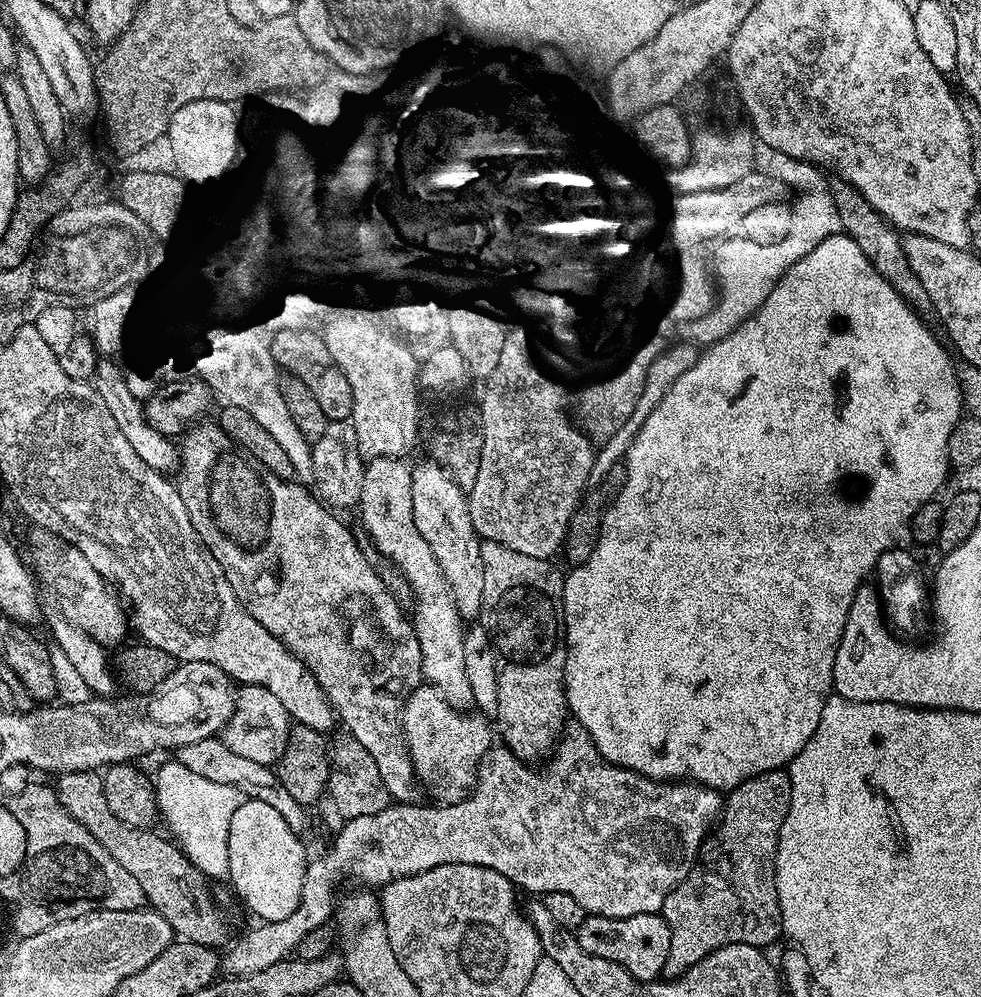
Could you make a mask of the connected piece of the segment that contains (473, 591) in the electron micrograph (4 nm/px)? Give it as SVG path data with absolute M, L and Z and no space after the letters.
M425 462L417 468L413 467L411 473L414 526L418 526L418 534L426 540L426 546L430 546L431 553L438 560L438 570L442 570L442 579L452 595L452 602L461 621L475 621L484 604L484 575L480 553L482 541L470 522L468 497L465 491L453 483L447 473L434 463Z

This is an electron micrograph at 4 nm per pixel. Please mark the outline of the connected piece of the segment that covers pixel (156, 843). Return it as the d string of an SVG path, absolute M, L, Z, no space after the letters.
M99 771L95 772L65 772L55 781L56 797L62 806L118 862L130 870L130 874L142 886L144 899L166 922L170 922L173 933L179 939L189 940L207 948L219 949L220 943L228 936L228 928L220 917L214 901L208 897L208 892L203 888L206 884L204 873L193 866L188 857L180 851L179 847L167 835L159 836L152 828L135 828L126 826L122 818L114 815L106 803L104 793L104 777Z

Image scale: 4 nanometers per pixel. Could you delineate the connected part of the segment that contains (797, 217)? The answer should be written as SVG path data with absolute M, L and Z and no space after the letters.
M793 160L790 167L792 167L791 187L795 191L796 188L800 191L800 197L796 201L793 199L790 204L792 210L790 234L786 234L786 238L782 238L782 242L777 244L759 244L743 234L736 234L719 245L721 248L716 256L716 272L714 268L714 280L718 285L716 307L710 314L687 325L687 339L691 343L697 346L711 346L717 340L730 335L763 307L780 280L812 248L826 238L843 233L842 218L838 218L836 213L834 198L829 191L829 181L827 179L824 181L825 173L817 165L809 164L807 160Z

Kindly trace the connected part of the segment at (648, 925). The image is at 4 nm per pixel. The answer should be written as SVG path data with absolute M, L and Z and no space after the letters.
M651 912L634 914L630 918L606 918L588 914L574 935L586 954L618 962L618 966L639 980L655 980L663 973L666 958L670 958L671 933L663 915Z

